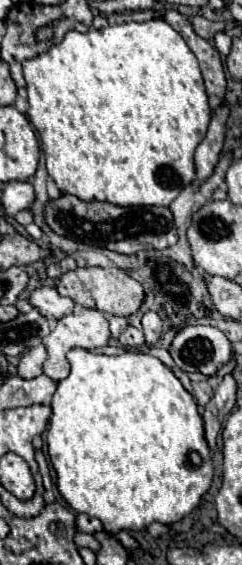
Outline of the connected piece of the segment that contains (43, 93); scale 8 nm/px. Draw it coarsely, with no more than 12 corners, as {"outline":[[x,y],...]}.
{"outline":[[164,20],[24,60],[62,192],[168,206],[210,124]]}

